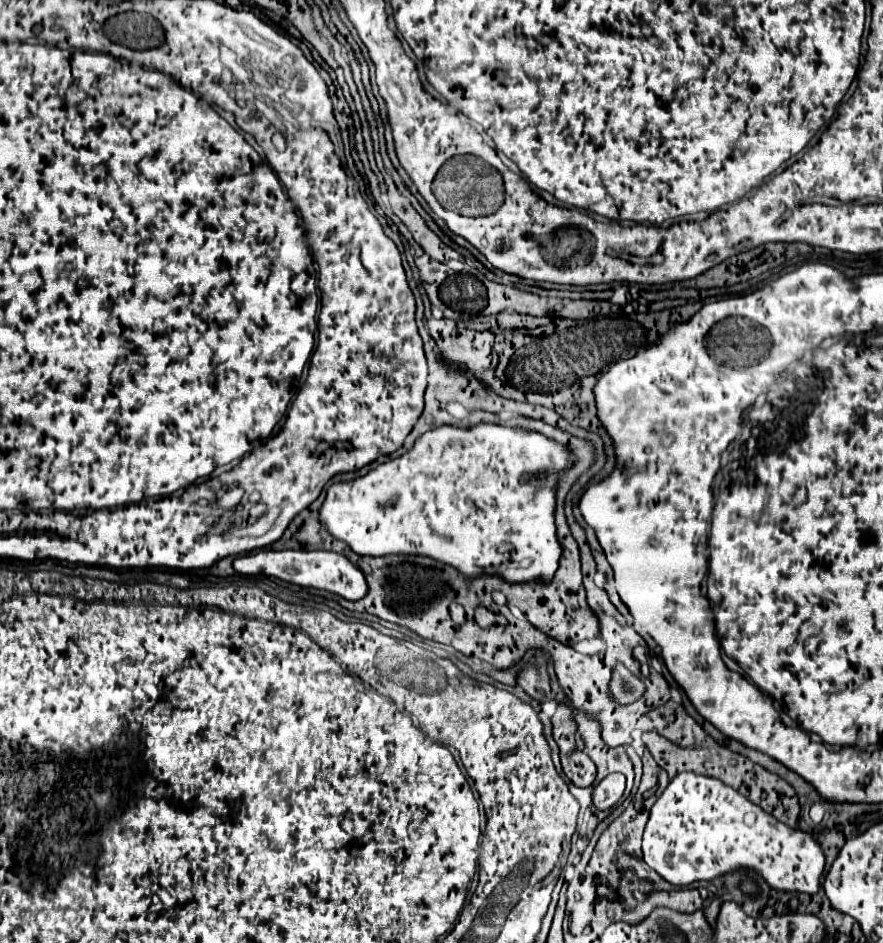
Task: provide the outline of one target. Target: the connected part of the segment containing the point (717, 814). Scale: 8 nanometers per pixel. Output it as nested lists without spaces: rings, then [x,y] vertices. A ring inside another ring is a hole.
[[[693,772],[677,774],[669,782],[661,798],[653,804],[647,828],[643,833],[642,852],[647,865],[655,872],[659,872],[673,886],[711,881],[725,872],[733,872],[739,868],[755,870],[775,890],[817,894],[819,880],[825,870],[825,856],[817,842],[813,842],[811,834],[785,826],[783,822],[763,812],[757,804],[749,802],[745,796],[741,796],[737,790],[723,784],[721,780]]]

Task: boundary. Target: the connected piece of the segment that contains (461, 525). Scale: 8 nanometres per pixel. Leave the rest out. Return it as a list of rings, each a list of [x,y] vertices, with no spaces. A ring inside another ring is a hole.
[[[477,424],[469,430],[463,430],[463,428],[457,428],[457,426],[443,426],[443,428],[437,428],[437,430],[431,430],[431,432],[423,434],[421,438],[417,438],[411,452],[405,452],[403,456],[381,464],[379,468],[371,470],[367,476],[357,478],[353,482],[331,484],[329,490],[327,490],[327,498],[321,506],[321,520],[325,522],[327,530],[335,538],[347,542],[361,556],[425,554],[425,556],[431,556],[435,560],[449,562],[451,566],[459,568],[461,574],[465,574],[467,578],[477,576],[481,572],[487,572],[487,574],[499,574],[507,582],[525,582],[525,580],[533,580],[533,578],[541,578],[541,580],[547,582],[549,578],[553,578],[553,574],[557,570],[559,556],[561,556],[561,544],[557,542],[557,536],[555,536],[555,518],[553,518],[555,490],[553,490],[553,486],[557,484],[559,474],[569,470],[569,468],[571,468],[569,450],[565,446],[557,446],[557,442],[553,442],[553,440],[549,440],[549,438],[537,434],[537,432],[517,430],[517,428],[497,426],[497,424]]]

